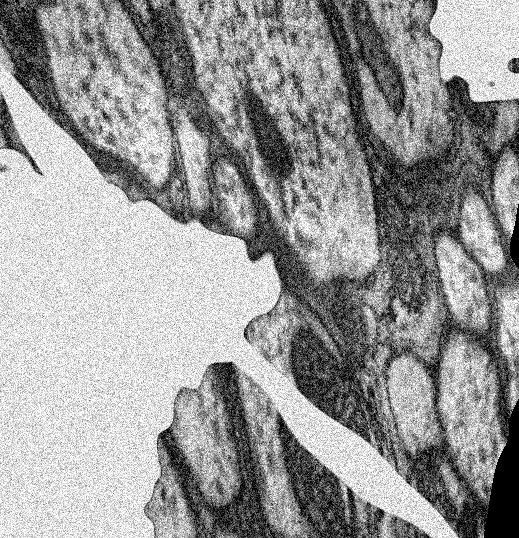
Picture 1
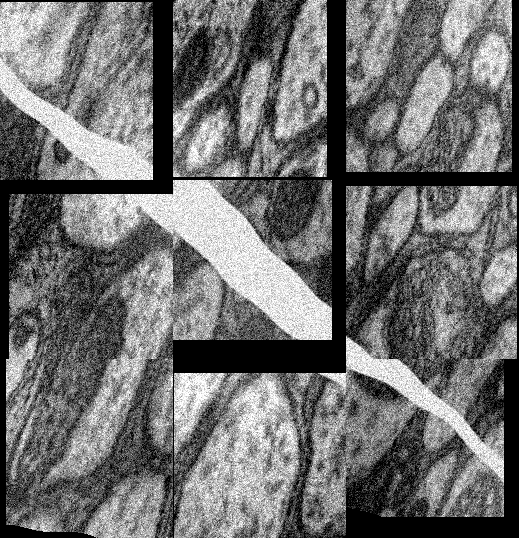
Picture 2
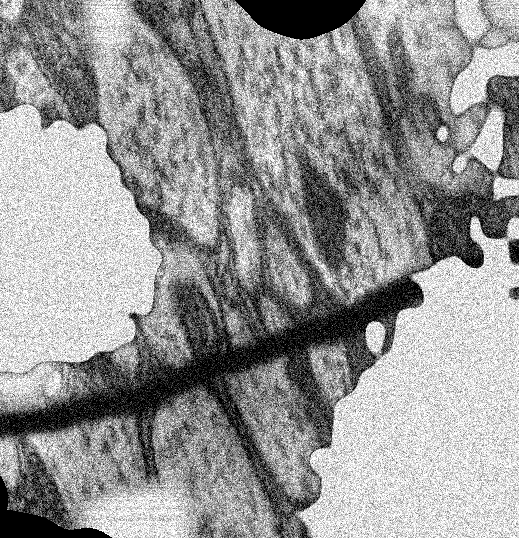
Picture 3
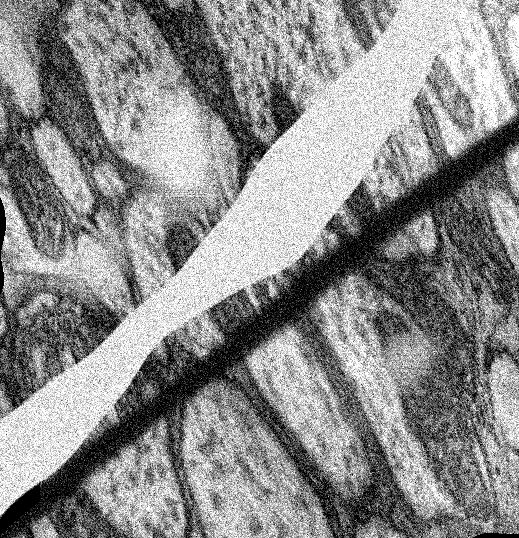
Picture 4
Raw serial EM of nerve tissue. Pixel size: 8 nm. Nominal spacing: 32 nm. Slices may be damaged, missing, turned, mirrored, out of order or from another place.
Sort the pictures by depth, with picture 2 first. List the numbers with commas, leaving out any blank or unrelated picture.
2, 4, 1, 3

